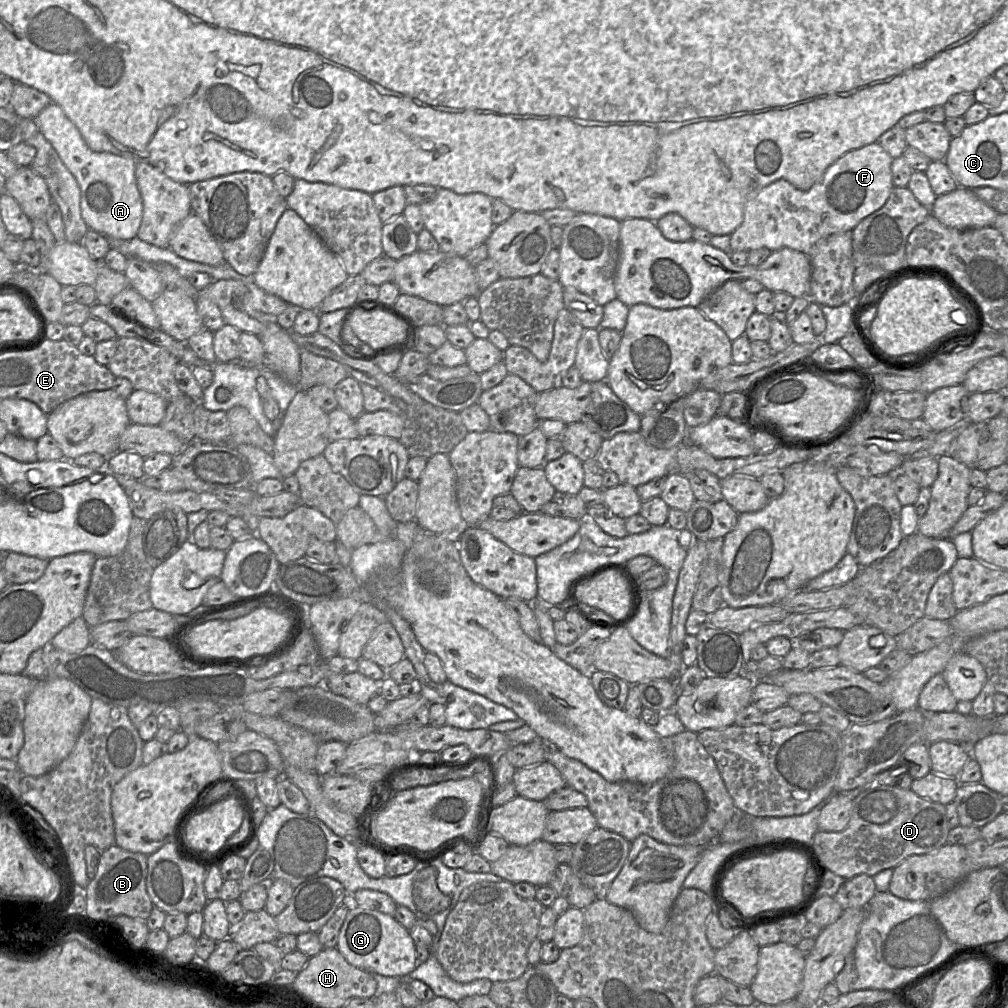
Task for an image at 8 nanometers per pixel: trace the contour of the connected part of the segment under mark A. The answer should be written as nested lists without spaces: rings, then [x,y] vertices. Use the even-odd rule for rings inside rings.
[[[51,102],[35,119],[40,131],[79,185],[81,216],[87,227],[110,241],[129,241],[136,237],[143,214],[142,198],[135,178],[137,162],[91,150],[78,127],[57,103]]]

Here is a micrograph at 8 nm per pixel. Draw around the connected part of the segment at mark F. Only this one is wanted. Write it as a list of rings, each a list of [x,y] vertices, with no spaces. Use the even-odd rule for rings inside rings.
[[[878,142],[852,150],[828,167],[820,181],[809,190],[795,188],[788,181],[780,179],[760,190],[744,206],[743,221],[730,235],[731,251],[750,251],[767,248],[777,251],[782,248],[797,250],[806,255],[812,254],[814,247],[827,237],[852,231],[861,220],[879,210],[888,200],[892,182],[891,164],[893,158]]]

